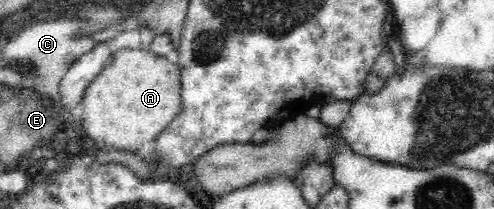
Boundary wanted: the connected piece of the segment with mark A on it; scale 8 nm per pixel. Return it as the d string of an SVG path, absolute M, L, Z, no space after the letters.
M120 49L113 54L107 68L85 88L81 102L84 109L80 127L85 134L100 143L100 147L144 151L172 122L181 108L180 67L149 50Z

